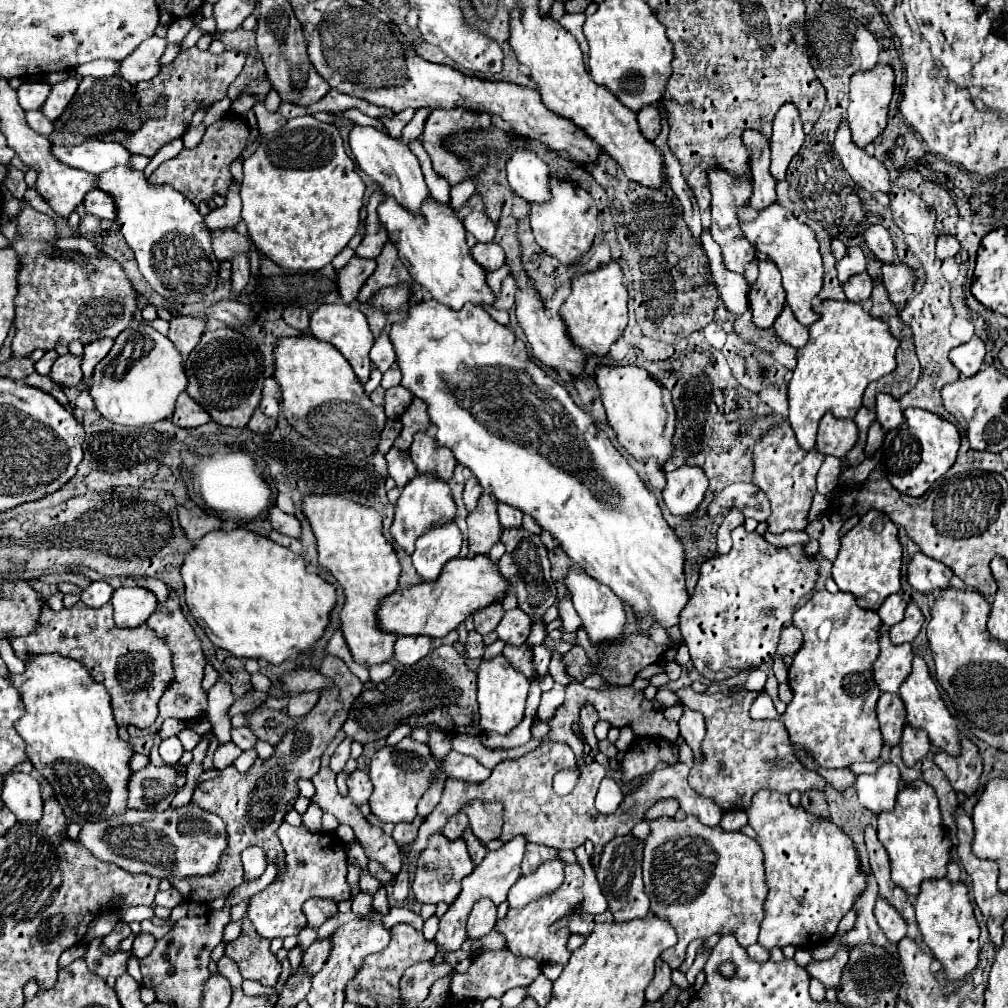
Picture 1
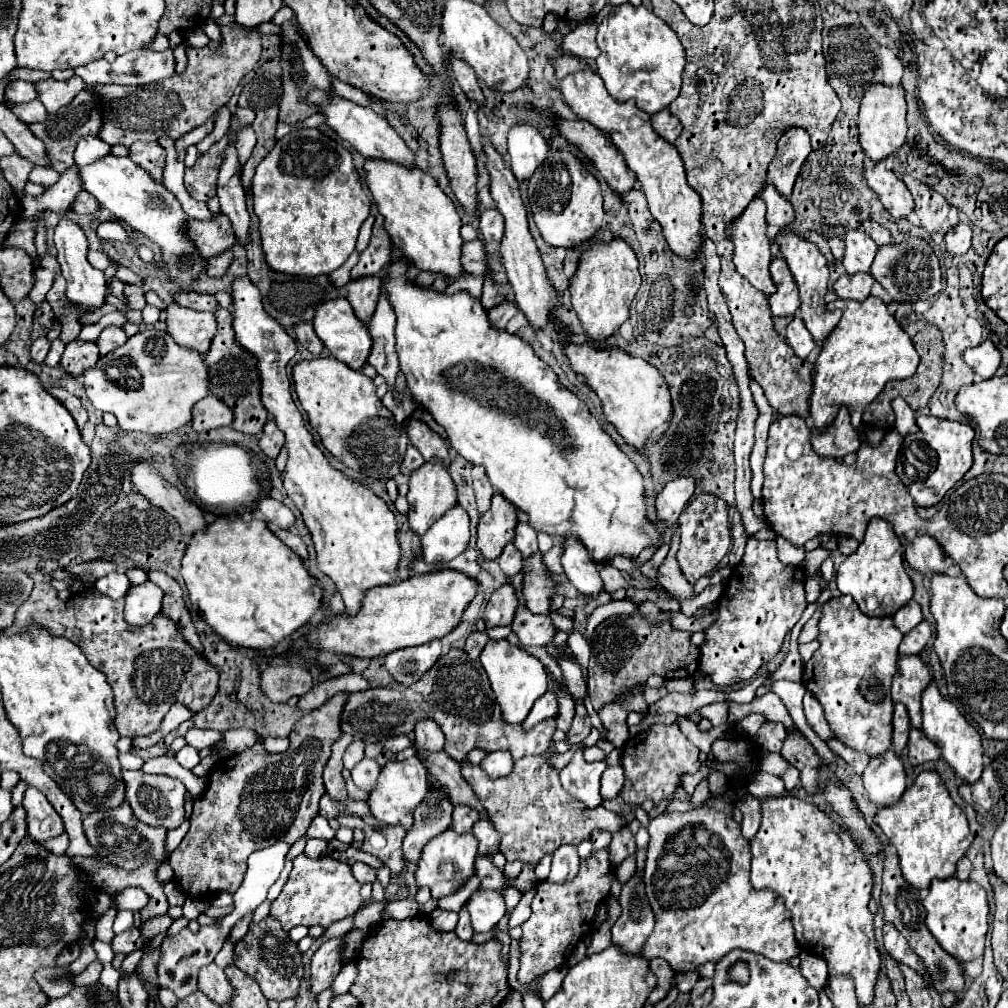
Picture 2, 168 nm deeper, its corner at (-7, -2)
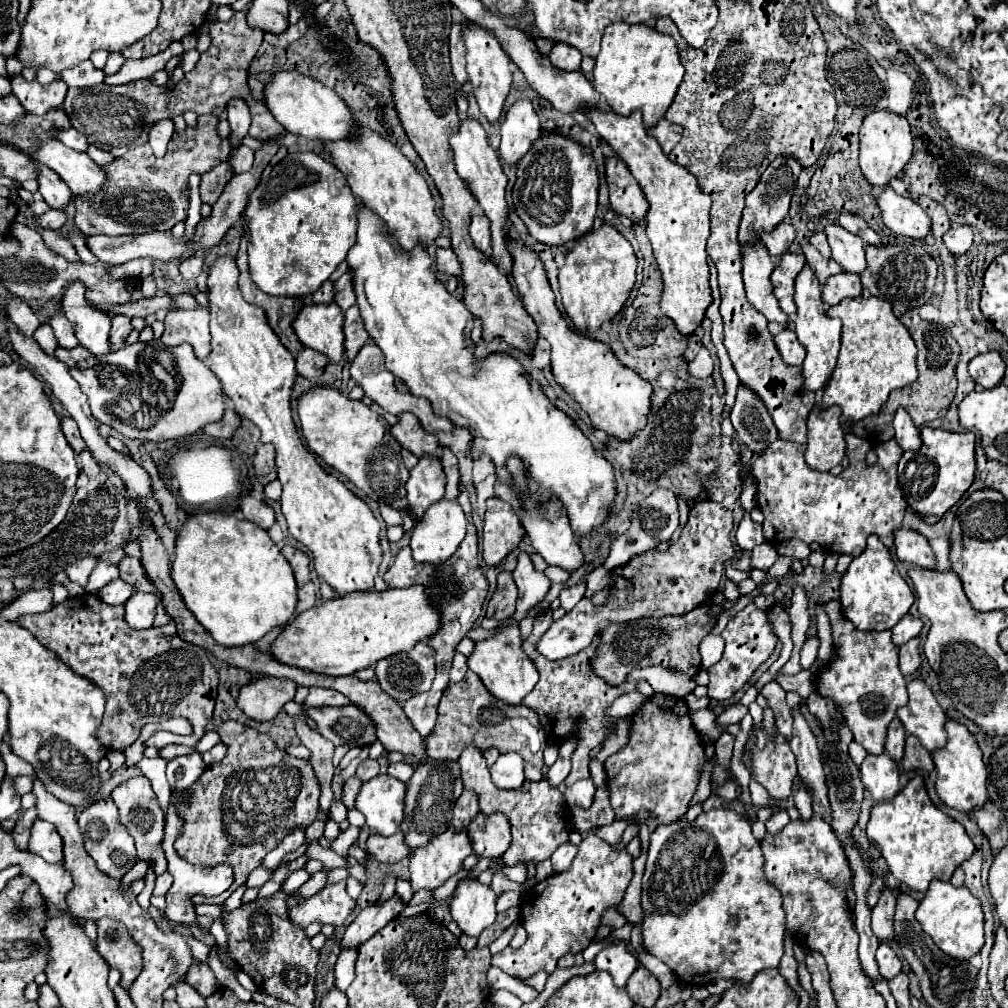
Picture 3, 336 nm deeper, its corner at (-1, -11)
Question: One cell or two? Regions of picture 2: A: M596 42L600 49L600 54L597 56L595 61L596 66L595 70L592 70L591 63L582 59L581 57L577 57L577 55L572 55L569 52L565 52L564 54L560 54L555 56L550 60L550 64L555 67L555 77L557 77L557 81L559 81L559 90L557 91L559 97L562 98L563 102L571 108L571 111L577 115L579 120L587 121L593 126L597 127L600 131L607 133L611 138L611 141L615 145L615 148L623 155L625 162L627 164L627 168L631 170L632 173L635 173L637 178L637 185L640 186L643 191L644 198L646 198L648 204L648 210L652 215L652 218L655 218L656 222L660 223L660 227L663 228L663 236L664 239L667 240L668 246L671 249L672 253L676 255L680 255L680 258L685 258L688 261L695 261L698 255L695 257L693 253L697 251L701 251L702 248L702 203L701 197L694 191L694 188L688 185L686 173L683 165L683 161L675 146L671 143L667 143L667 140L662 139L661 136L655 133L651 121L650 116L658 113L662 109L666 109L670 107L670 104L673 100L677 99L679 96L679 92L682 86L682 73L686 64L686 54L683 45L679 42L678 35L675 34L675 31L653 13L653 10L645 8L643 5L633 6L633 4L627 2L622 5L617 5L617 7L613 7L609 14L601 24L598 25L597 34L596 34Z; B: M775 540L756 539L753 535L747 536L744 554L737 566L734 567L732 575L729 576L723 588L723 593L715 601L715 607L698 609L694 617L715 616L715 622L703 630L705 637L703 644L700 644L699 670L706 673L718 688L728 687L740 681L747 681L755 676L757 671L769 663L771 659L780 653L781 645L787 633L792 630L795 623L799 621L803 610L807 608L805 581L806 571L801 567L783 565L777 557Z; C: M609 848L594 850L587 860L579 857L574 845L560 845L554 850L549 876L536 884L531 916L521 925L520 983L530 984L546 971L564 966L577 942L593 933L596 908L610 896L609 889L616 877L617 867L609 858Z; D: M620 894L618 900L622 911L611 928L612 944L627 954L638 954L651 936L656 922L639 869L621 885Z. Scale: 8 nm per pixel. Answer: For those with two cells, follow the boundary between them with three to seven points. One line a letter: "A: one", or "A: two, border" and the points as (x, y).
A: two, border (595, 70), (604, 87), (615, 98), (619, 101), (632, 99), (635, 105), (649, 116)
B: one
C: two, border (582, 860), (579, 863), (578, 871), (571, 880), (562, 882), (544, 881)
D: one

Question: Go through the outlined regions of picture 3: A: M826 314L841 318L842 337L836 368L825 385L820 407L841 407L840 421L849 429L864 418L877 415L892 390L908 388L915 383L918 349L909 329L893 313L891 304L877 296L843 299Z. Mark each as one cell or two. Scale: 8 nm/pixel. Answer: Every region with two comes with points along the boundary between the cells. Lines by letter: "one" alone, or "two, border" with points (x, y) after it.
A: one

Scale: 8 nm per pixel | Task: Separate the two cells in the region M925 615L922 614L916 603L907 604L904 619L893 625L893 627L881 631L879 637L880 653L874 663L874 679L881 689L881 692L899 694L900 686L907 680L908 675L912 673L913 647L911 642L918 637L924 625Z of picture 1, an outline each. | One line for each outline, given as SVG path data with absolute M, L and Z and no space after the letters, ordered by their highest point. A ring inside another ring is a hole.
M916 603L907 604L904 619L897 625L886 629L890 642L897 646L914 642L924 625L924 618L925 615L922 614Z
M886 629L879 637L880 653L874 663L874 679L881 692L899 694L900 686L912 673L913 647L894 645Z

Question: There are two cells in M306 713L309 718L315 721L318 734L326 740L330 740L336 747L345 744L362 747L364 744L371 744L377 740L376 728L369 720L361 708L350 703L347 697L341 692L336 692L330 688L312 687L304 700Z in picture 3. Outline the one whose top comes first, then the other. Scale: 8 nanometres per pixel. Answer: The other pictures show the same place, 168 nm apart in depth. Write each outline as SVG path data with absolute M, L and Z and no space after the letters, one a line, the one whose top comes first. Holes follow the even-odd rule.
M312 687L304 700L305 706L308 707L342 707L349 705L350 701L343 696L341 692L336 692L330 688Z
M353 704L342 707L308 707L306 713L315 721L318 734L336 747L345 744L362 747L377 740L376 728L361 708Z

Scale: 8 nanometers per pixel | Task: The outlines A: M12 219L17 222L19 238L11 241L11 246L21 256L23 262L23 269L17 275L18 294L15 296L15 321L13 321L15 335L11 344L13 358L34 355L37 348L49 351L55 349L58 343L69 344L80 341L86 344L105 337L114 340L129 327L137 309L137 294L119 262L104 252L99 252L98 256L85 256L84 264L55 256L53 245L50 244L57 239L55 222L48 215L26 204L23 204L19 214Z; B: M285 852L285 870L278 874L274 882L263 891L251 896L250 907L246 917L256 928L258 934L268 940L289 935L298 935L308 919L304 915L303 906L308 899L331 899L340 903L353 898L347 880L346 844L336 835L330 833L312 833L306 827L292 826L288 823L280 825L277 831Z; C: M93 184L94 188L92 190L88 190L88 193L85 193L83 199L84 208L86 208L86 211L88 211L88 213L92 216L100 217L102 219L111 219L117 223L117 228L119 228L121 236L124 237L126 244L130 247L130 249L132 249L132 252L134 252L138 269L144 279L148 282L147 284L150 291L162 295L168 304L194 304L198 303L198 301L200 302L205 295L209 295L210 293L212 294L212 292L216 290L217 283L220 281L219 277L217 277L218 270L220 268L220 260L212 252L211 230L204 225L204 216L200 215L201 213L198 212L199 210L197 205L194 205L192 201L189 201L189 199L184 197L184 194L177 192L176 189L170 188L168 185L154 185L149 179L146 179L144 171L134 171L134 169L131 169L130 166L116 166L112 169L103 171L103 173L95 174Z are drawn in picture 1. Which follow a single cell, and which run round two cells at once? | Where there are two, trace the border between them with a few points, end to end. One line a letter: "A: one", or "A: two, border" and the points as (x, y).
A: one
B: one
C: two, border (94, 187), (105, 192), (112, 200), (115, 220)

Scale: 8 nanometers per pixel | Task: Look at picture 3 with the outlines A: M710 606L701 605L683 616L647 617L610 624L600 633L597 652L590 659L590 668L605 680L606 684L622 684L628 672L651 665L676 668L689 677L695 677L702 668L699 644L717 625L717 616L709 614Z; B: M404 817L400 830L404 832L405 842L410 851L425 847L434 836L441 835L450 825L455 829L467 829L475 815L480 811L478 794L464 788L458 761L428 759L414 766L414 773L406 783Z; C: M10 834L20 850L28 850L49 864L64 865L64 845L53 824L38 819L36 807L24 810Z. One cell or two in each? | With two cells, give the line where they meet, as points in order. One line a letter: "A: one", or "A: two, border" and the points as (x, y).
A: one
B: two, border (464, 788), (453, 804), (452, 824)
C: two, border (37, 818), (30, 828), (28, 849)

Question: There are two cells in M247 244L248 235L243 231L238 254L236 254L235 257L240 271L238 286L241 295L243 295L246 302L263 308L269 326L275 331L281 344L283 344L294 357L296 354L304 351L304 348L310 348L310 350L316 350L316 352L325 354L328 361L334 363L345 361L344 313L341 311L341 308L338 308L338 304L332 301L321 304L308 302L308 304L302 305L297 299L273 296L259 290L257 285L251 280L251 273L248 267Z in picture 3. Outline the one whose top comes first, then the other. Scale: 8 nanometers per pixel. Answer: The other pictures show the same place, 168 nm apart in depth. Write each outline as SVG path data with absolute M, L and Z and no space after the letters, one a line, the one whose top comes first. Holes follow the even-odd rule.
M243 231L238 254L235 257L240 271L238 286L241 295L246 302L263 308L270 328L275 331L281 344L295 357L296 354L304 351L303 344L299 342L292 328L293 319L302 304L297 299L269 295L257 288L249 272L247 244L248 235Z
M334 301L321 304L308 302L298 310L295 319L293 319L292 328L304 348L321 352L327 356L328 361L335 363L345 361L343 322L344 313Z

